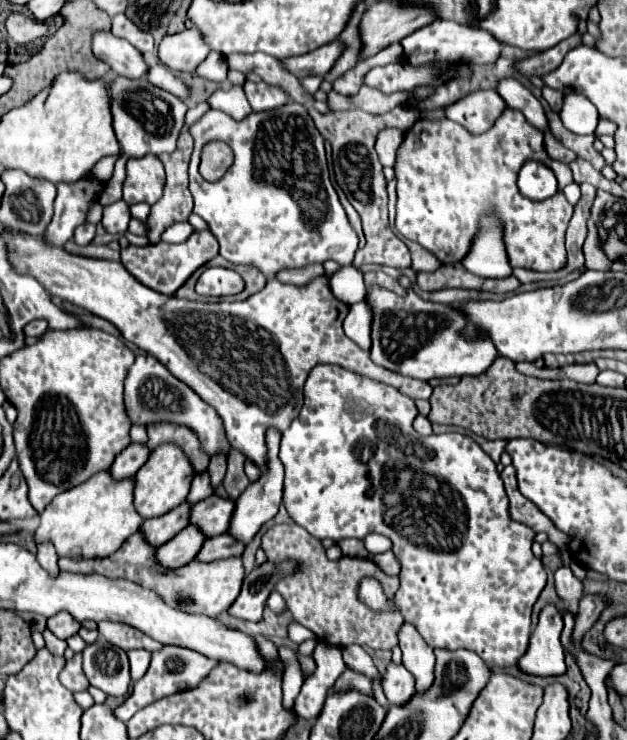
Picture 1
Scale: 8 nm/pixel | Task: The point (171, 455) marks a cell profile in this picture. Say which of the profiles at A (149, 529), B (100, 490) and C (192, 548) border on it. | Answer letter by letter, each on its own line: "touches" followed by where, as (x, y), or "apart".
A: touches (165, 513)
B: touches (133, 499)
C: apart

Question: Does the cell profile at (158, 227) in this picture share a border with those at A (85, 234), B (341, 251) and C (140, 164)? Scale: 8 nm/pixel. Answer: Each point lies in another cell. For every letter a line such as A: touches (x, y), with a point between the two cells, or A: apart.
A: apart
B: touches (187, 170)
C: touches (165, 179)

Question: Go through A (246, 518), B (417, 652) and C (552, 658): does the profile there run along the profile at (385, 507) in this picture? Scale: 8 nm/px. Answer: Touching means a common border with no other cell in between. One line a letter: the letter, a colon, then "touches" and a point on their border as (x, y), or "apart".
A: touches (282, 467)
B: touches (420, 634)
C: touches (526, 648)

